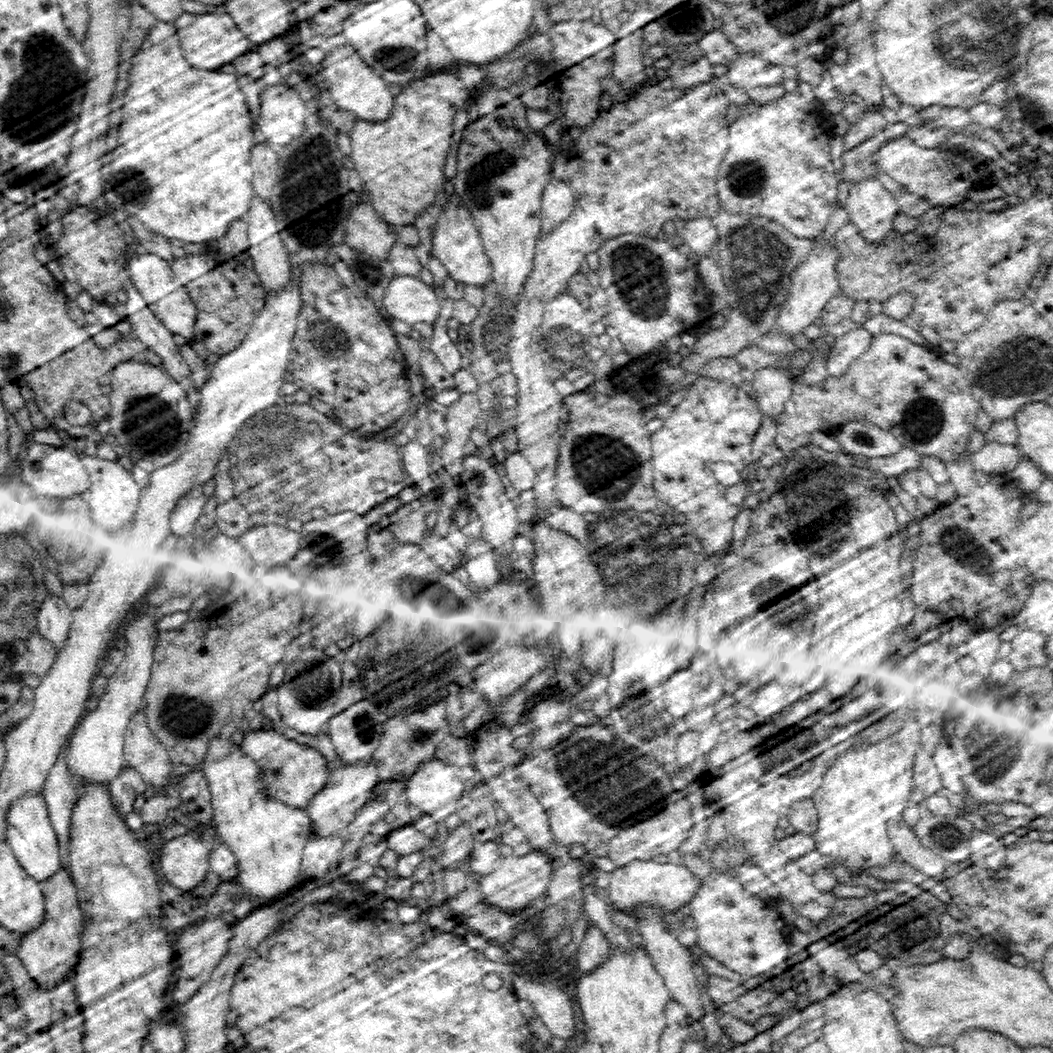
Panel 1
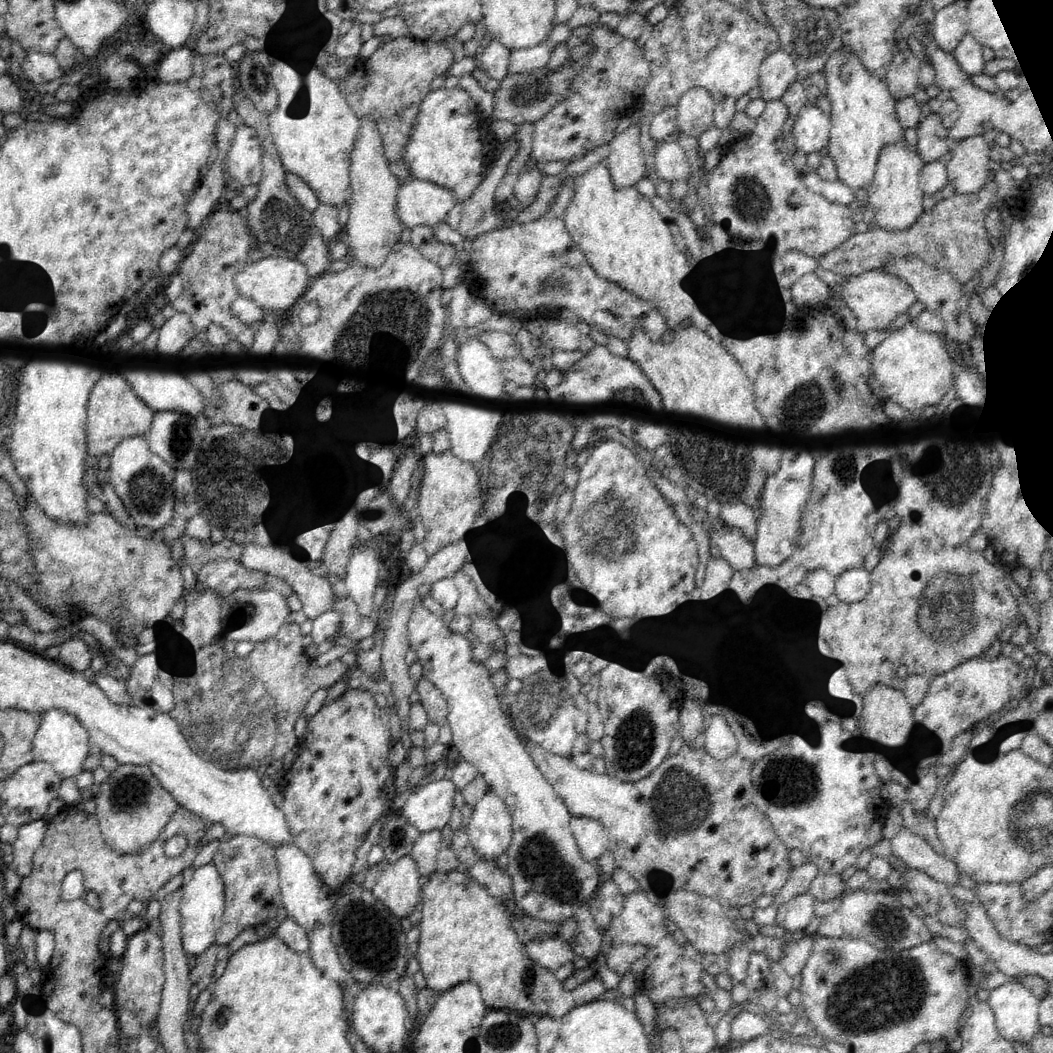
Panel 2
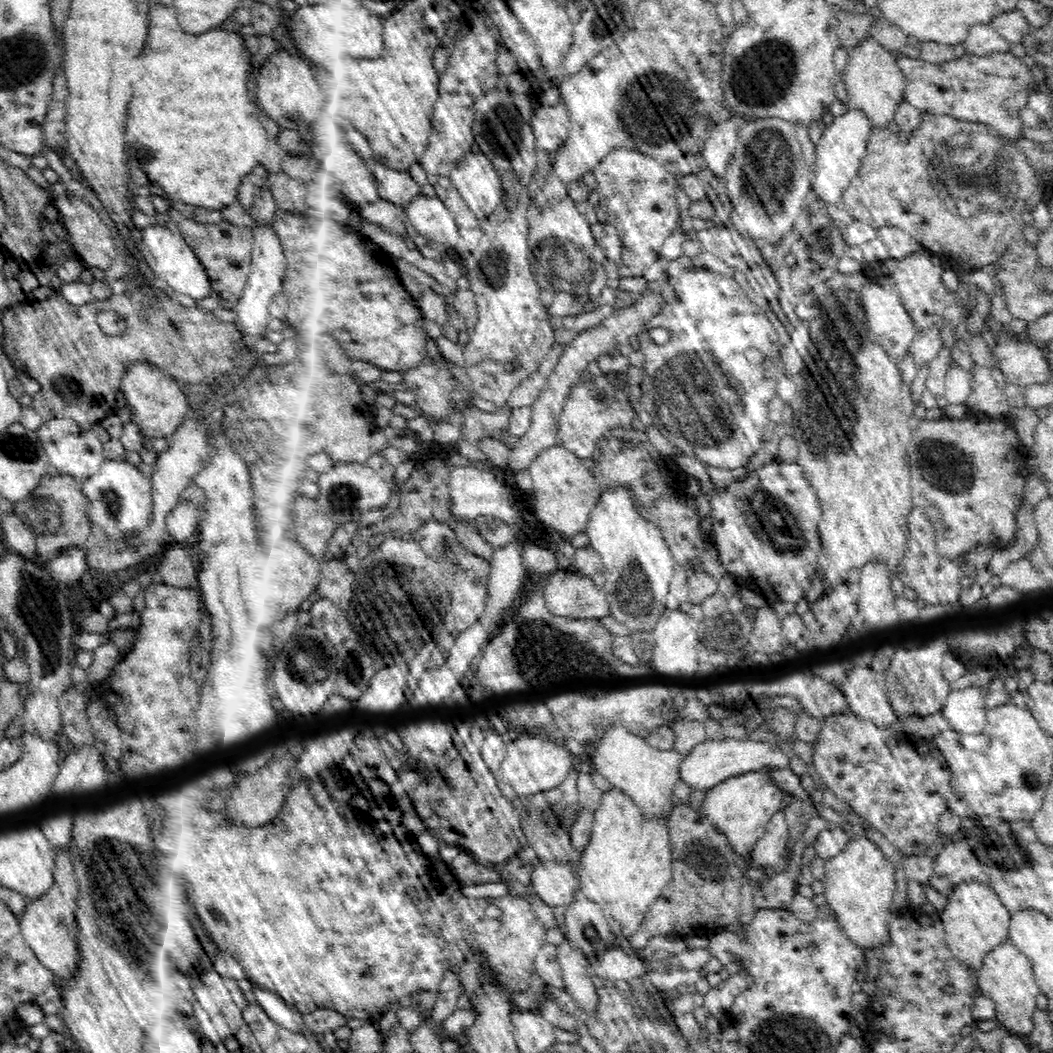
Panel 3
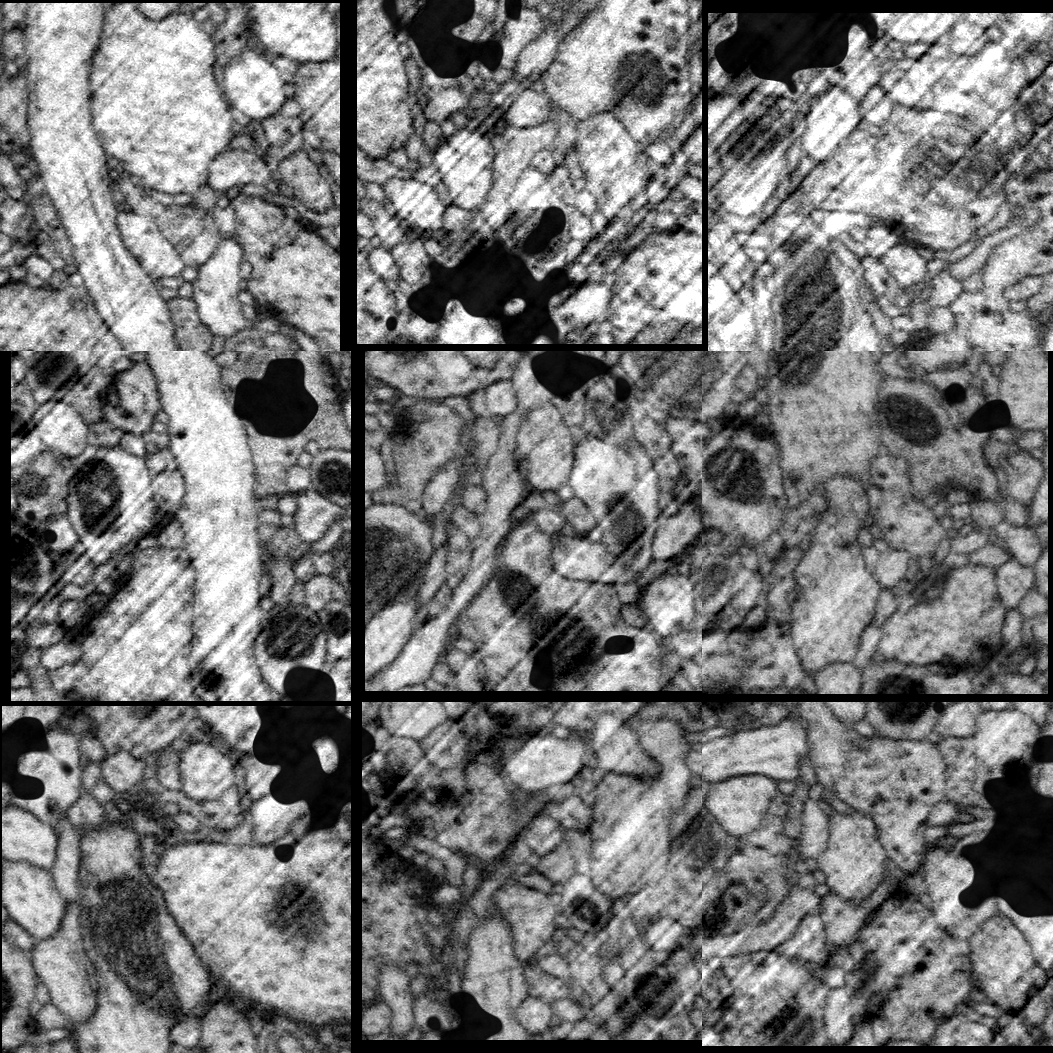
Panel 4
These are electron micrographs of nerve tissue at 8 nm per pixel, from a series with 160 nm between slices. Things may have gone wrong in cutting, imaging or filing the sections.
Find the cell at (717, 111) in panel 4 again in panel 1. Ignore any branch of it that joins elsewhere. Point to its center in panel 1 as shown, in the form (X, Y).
(701, 235)

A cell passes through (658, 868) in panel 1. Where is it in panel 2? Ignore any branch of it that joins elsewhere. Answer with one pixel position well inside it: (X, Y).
(421, 202)

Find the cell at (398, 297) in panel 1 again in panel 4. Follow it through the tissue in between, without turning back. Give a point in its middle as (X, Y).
(417, 203)

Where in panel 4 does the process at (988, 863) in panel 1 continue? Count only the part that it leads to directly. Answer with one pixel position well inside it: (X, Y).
(959, 720)

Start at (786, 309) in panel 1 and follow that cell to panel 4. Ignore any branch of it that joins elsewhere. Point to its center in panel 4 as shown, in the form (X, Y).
(834, 117)

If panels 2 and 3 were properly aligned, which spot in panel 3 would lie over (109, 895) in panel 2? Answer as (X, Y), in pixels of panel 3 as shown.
(92, 310)

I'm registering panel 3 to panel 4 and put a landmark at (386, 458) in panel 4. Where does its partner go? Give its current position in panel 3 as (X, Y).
(398, 489)

